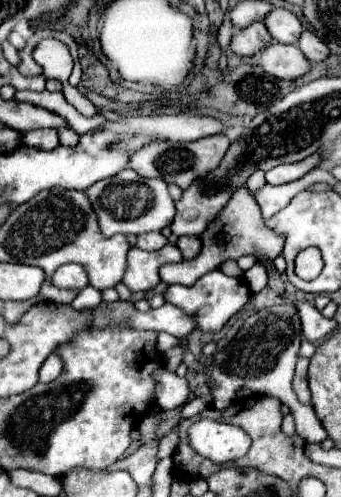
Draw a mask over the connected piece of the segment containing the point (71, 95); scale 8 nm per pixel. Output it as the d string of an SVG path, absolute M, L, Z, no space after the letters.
M64 83L62 93L64 93L64 99L66 99L70 105L74 105L82 115L88 115L88 117L96 115L96 107L94 107L86 97L84 97L82 91L78 91L78 89L72 87L70 83Z

